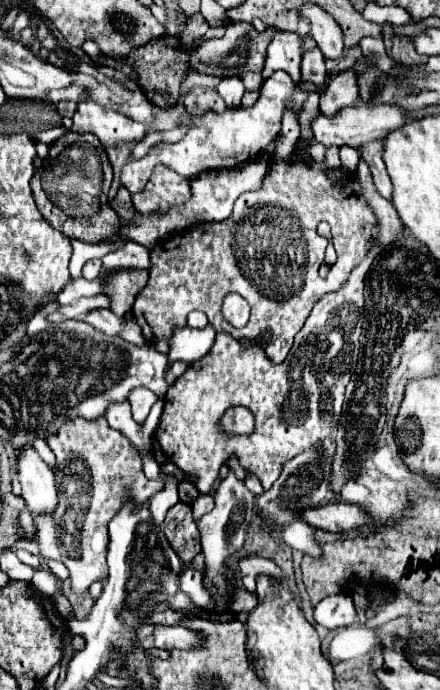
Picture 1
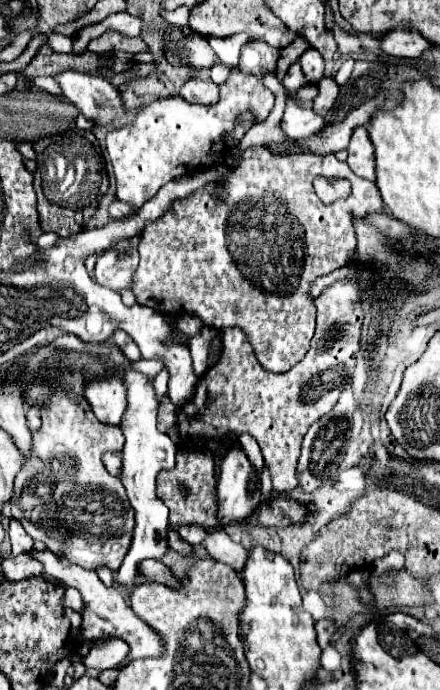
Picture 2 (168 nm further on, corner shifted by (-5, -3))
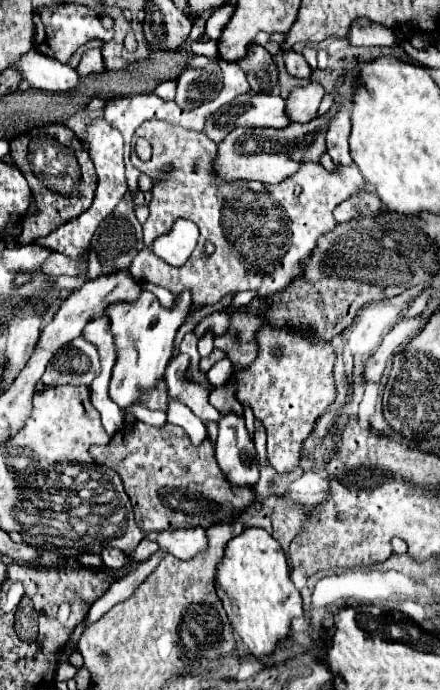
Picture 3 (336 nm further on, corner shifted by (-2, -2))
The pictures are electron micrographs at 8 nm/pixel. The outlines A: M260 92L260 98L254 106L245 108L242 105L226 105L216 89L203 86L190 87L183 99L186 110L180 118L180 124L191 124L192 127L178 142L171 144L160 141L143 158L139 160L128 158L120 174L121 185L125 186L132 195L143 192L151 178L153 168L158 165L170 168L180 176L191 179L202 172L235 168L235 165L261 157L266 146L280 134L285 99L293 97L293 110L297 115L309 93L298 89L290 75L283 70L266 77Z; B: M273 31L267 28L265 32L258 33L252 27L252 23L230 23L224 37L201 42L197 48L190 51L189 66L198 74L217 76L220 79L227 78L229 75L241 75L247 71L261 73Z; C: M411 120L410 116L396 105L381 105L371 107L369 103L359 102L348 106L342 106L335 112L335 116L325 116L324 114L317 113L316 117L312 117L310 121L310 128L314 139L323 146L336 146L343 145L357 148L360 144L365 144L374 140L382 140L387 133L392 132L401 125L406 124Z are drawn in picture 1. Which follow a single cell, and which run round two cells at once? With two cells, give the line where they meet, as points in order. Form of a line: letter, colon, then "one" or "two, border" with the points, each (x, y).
A: two, border (227, 105), (220, 112), (213, 110), (206, 110), (199, 114), (185, 112)
B: one
C: one

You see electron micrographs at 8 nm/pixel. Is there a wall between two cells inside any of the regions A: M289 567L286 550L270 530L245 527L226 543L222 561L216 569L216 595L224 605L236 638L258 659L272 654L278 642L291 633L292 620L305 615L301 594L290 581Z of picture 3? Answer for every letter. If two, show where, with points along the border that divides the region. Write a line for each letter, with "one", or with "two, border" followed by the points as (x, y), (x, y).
A: one

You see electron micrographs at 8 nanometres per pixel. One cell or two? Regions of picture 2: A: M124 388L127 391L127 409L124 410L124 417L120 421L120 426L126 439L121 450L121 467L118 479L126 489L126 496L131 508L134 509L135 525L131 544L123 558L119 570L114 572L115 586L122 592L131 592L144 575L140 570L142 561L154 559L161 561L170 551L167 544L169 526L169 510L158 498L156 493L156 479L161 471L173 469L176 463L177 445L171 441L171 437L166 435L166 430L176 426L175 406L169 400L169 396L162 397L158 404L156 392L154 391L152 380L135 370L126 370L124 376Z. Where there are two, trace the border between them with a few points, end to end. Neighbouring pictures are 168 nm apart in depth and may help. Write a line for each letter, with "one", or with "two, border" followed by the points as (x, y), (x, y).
A: two, border (158, 404), (156, 426), (164, 433)

